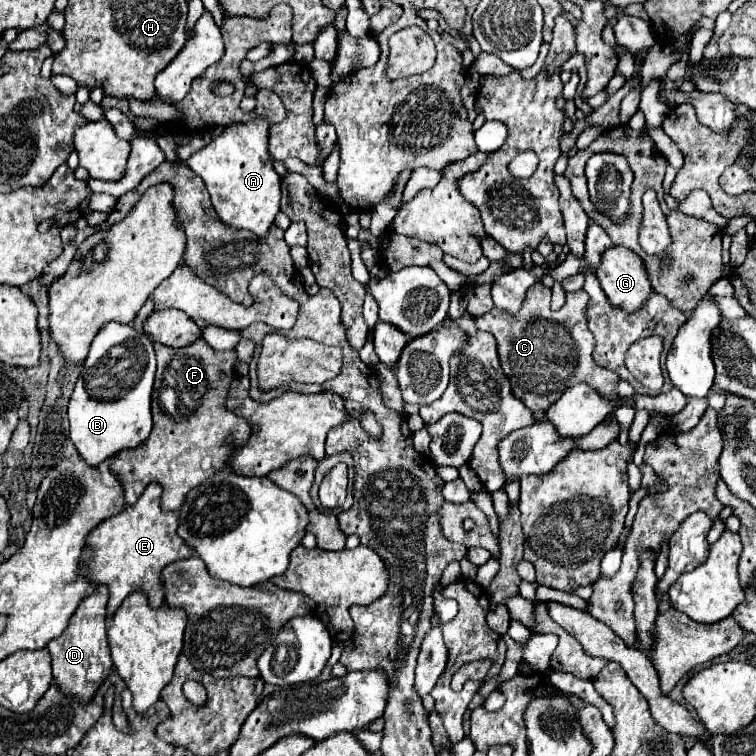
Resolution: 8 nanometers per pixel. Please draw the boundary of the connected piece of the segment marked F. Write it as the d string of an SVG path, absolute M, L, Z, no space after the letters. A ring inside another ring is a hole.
M198 339L198 343L184 349L172 349L154 341L154 351L158 369L152 395L154 427L150 439L134 451L116 455L110 471L118 475L128 505L138 501L148 483L158 481L164 489L160 503L162 511L176 511L188 491L226 467L230 455L226 437L232 435L234 445L246 443L250 437L250 423L222 407L230 379L234 377L234 351L214 351L204 339Z

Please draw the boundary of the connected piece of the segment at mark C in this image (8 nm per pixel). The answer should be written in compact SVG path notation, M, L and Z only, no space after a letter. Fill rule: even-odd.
M540 281L534 283L520 307L518 313L506 313L498 307L488 311L482 317L476 317L476 327L480 331L486 331L496 335L498 343L498 355L502 371L506 373L512 393L530 409L530 411L546 411L560 395L576 385L576 383L588 383L594 389L598 389L606 397L616 397L616 381L618 375L614 375L608 369L602 369L594 363L592 357L595 340L588 327L586 327L586 293L580 289L576 293L568 293L568 313L564 309L552 311L550 309L550 297L552 291L544 287ZM566 315L568 315L568 327L566 327ZM518 321L550 321L548 327L516 327Z

